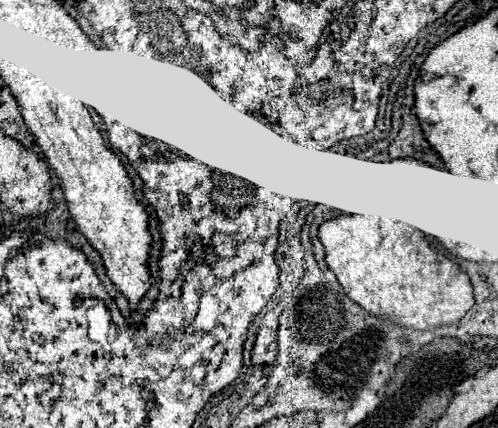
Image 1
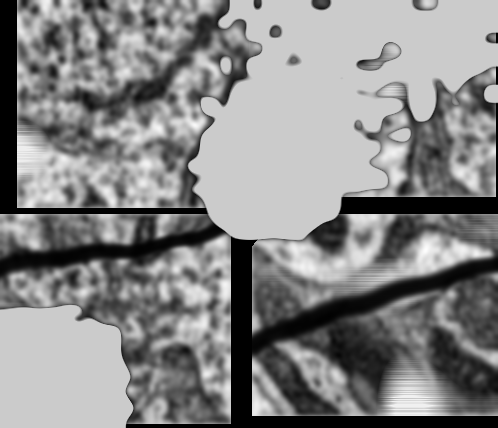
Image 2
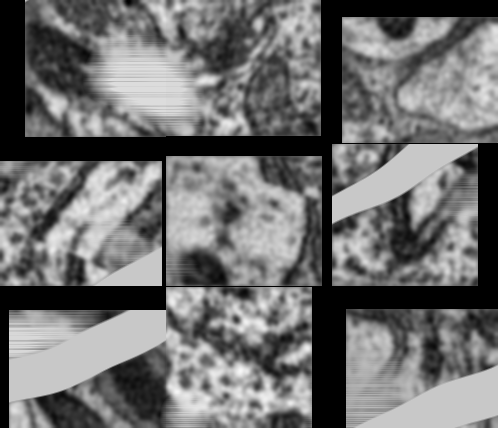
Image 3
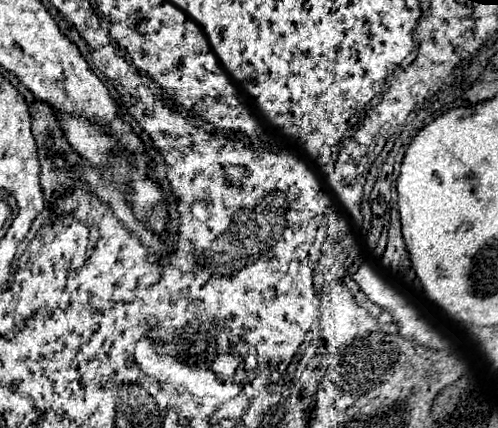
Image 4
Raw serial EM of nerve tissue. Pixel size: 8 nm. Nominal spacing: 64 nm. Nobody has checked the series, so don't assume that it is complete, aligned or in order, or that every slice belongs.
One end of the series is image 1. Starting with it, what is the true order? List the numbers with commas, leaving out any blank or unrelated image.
1, 2, 3, 4

